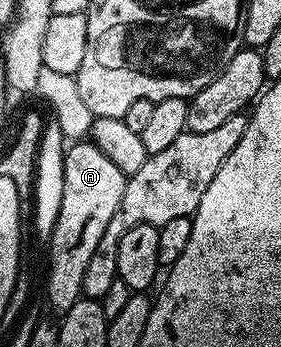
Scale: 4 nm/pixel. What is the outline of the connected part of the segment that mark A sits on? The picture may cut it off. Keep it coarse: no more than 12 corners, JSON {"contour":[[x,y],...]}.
{"contour":[[89,140],[64,156],[48,238],[46,297],[58,315],[82,297],[127,179]]}

